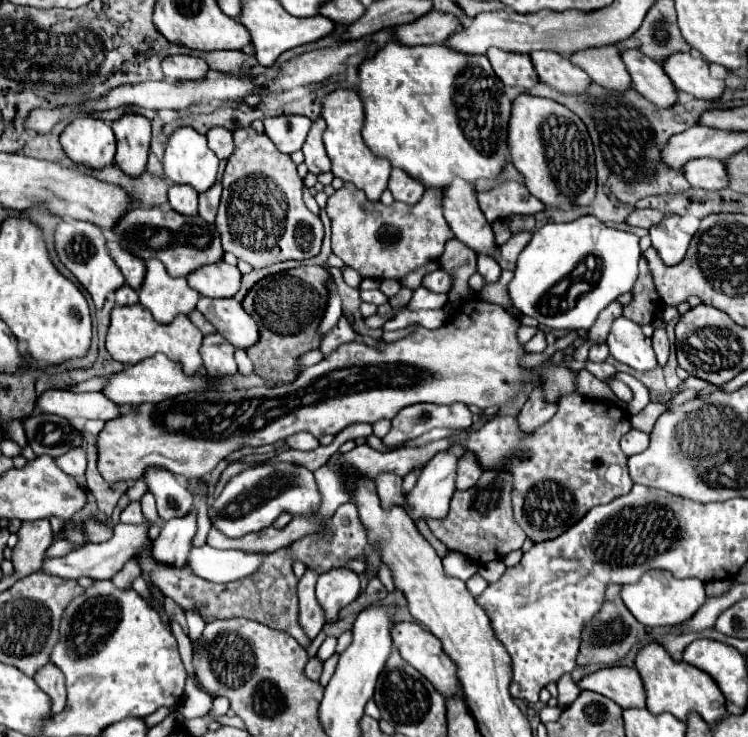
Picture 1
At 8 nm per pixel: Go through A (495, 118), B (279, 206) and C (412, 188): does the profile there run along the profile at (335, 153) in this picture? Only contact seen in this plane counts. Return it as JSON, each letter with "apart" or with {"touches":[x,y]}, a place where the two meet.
{"A":{"touches":[362,135]},"B":"apart","C":{"touches":[388,178]}}

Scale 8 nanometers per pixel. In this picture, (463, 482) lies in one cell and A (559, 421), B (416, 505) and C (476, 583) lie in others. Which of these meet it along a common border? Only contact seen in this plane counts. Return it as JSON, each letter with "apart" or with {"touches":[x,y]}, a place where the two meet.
{"A":{"touches":[476,459]},"B":{"touches":[456,470]},"C":"apart"}

